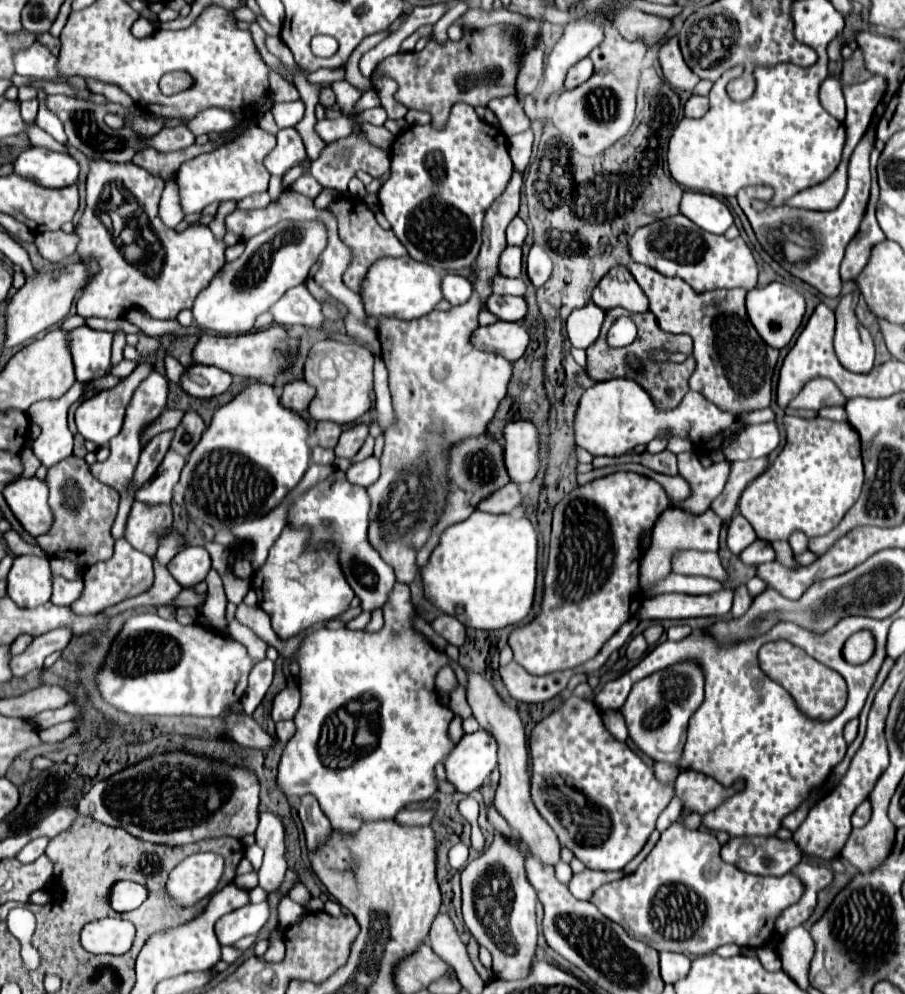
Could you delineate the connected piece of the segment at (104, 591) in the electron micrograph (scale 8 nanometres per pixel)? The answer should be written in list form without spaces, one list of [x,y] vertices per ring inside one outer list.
[[[120,538],[116,540],[114,556],[110,560],[98,562],[90,566],[88,572],[84,572],[84,592],[82,592],[82,598],[72,604],[72,610],[76,614],[98,614],[110,606],[116,606],[126,598],[134,598],[138,594],[148,592],[152,582],[154,582],[152,558],[146,556],[144,552],[138,552],[124,538]]]

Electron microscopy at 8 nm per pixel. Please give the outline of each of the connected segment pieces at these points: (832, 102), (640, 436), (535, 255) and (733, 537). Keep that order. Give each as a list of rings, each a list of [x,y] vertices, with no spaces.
[[[830,76],[824,80],[822,88],[820,88],[820,102],[822,106],[832,114],[836,116],[836,104],[838,102],[844,102],[844,94],[842,94],[842,86],[838,82],[838,78]]]
[[[614,378],[596,382],[582,394],[574,416],[574,440],[592,456],[622,456],[638,444],[648,444],[660,430],[670,430],[674,436],[688,438],[698,446],[726,430],[736,418],[738,416],[734,414],[718,410],[712,402],[692,390],[678,408],[664,412],[654,408],[650,396],[634,380]]]
[[[534,244],[526,262],[528,262],[526,272],[528,272],[530,282],[534,284],[534,288],[540,288],[548,280],[548,276],[552,272],[552,262],[550,262],[548,254],[538,244]]]
[[[736,516],[728,528],[728,548],[732,550],[732,554],[740,554],[754,540],[756,540],[756,534],[750,522],[746,522],[742,516]]]

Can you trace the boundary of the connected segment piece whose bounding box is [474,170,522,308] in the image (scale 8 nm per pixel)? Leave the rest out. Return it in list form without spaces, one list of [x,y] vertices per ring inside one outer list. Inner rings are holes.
[[[514,170],[512,180],[508,182],[508,188],[504,190],[504,196],[500,196],[500,200],[496,200],[496,204],[492,204],[492,208],[488,208],[488,212],[484,216],[482,248],[480,248],[480,254],[476,258],[478,282],[474,286],[482,298],[482,308],[486,308],[484,300],[488,298],[488,294],[492,294],[488,280],[496,274],[500,252],[506,246],[504,230],[512,222],[512,218],[518,214],[520,188],[522,188],[522,172]]]

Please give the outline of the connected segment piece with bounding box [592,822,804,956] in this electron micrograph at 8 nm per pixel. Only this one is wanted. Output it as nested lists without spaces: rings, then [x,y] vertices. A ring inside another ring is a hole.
[[[674,822],[666,832],[662,832],[658,844],[652,848],[652,852],[644,858],[644,862],[638,866],[636,872],[612,882],[612,884],[604,884],[602,888],[598,888],[592,896],[592,904],[596,904],[596,908],[612,922],[620,924],[628,936],[632,938],[638,938],[638,940],[644,940],[648,946],[652,946],[654,950],[658,952],[680,952],[680,954],[686,954],[686,956],[700,956],[700,954],[710,954],[714,952],[718,946],[724,946],[724,944],[736,944],[736,946],[746,946],[746,948],[760,948],[764,946],[766,942],[772,940],[774,936],[774,922],[776,922],[776,916],[780,916],[780,912],[784,912],[784,908],[796,904],[796,900],[800,900],[800,896],[804,894],[804,884],[800,884],[800,880],[796,880],[796,876],[792,874],[784,874],[782,878],[776,878],[776,876],[752,876],[752,874],[746,874],[746,872],[740,872],[736,866],[732,864],[726,864],[722,858],[720,858],[720,842],[716,840],[714,834],[710,832],[698,832],[698,830],[686,830],[680,822]]]

